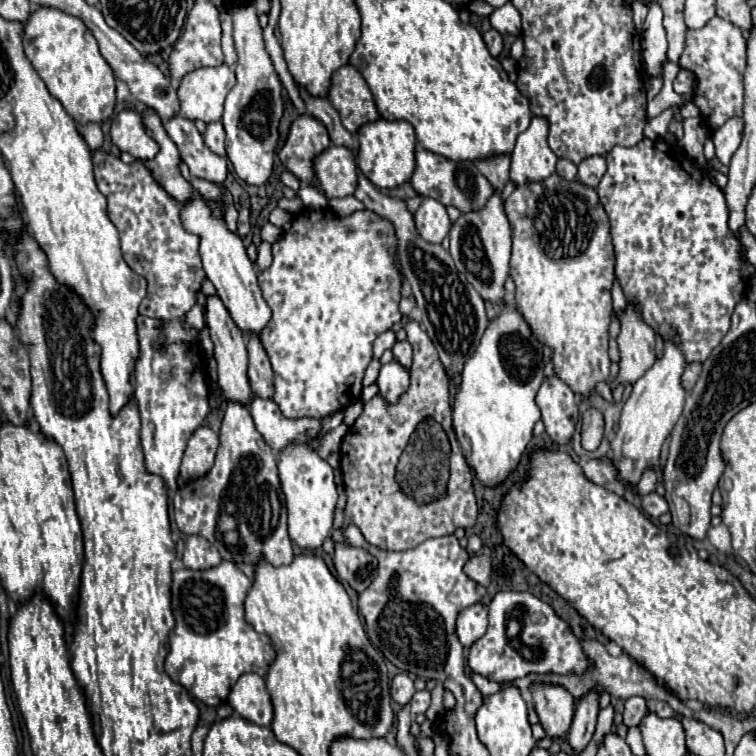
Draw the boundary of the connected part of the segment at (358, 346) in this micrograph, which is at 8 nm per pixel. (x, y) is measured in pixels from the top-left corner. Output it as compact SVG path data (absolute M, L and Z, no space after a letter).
M304 210L304 214L296 216L296 220L292 222L290 230L284 232L284 236L280 240L276 240L272 244L272 254L274 254L274 262L270 268L258 272L258 284L262 290L262 296L266 300L266 304L272 310L272 318L268 322L268 328L262 332L260 340L264 344L264 350L270 358L272 370L274 370L274 402L280 406L280 412L286 418L326 418L334 412L344 410L352 400L360 400L362 394L362 378L364 378L364 370L372 360L372 346L374 340L384 334L386 330L392 328L394 322L402 320L402 314L398 310L398 302L400 302L400 272L398 272L398 262L388 254L388 248L396 246L396 236L394 236L394 228L392 224L388 224L388 220L362 210L362 212L354 212L348 218L338 216L332 210Z

